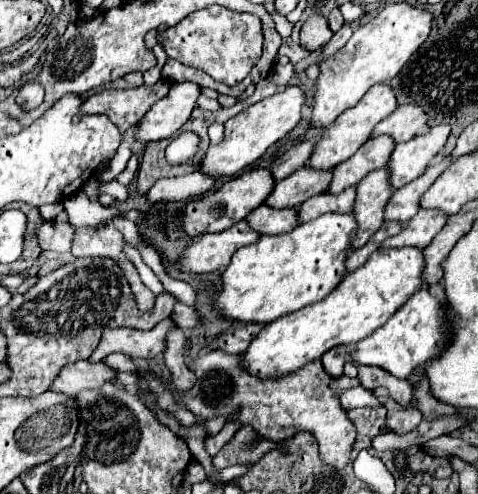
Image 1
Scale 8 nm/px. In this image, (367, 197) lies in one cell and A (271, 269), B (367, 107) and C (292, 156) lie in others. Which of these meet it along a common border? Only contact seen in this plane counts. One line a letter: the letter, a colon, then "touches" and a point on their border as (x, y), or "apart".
A: touches (357, 229)
B: apart
C: apart

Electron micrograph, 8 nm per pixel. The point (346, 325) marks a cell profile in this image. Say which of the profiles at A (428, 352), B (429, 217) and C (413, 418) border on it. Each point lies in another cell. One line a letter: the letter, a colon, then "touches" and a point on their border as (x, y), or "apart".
A: touches (390, 317)
B: touches (403, 246)
C: apart

